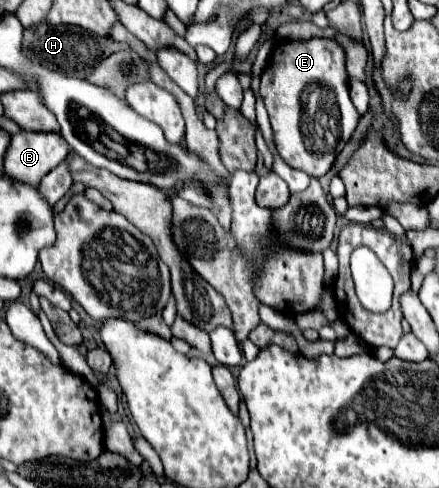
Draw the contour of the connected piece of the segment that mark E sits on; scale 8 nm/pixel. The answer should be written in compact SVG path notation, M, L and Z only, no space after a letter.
M313 37L307 41L277 41L269 57L269 63L261 75L261 97L269 111L279 155L287 165L301 169L311 177L321 177L331 169L337 155L349 143L359 123L359 113L349 97L343 49L337 43L333 43L333 39Z

